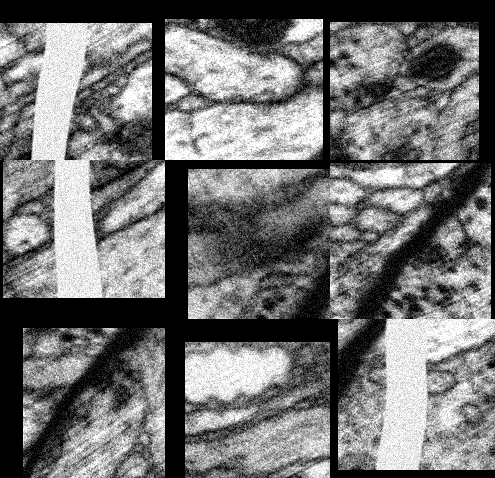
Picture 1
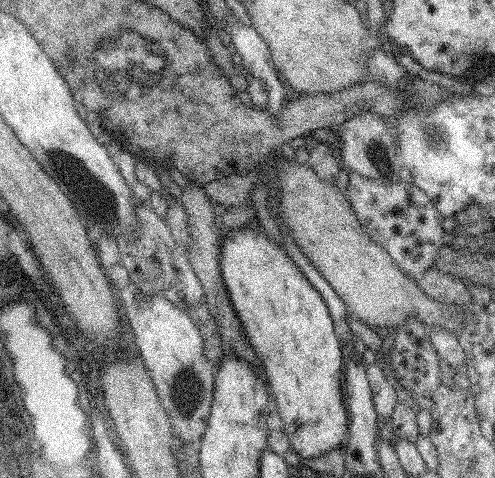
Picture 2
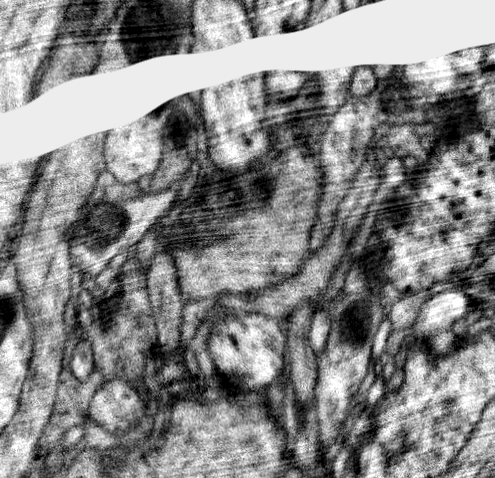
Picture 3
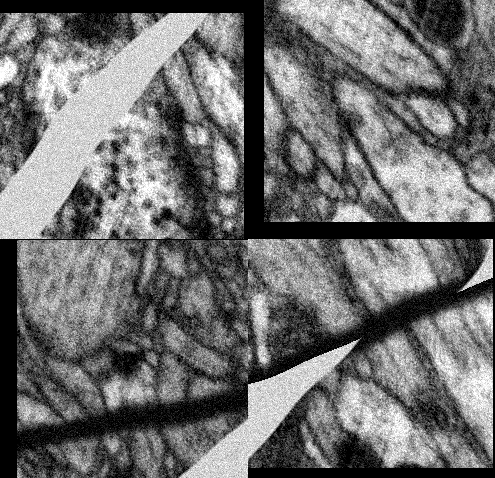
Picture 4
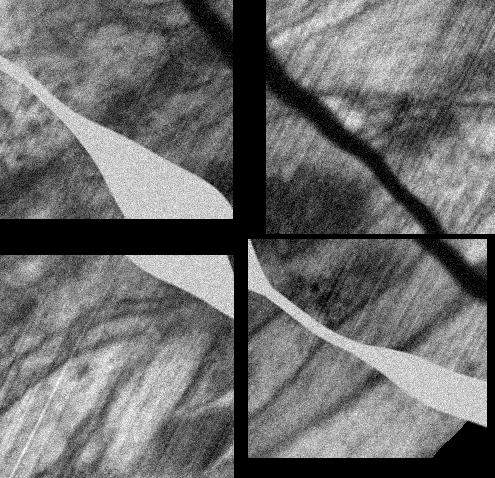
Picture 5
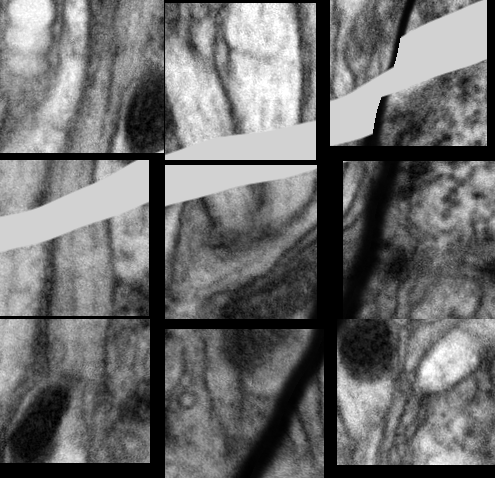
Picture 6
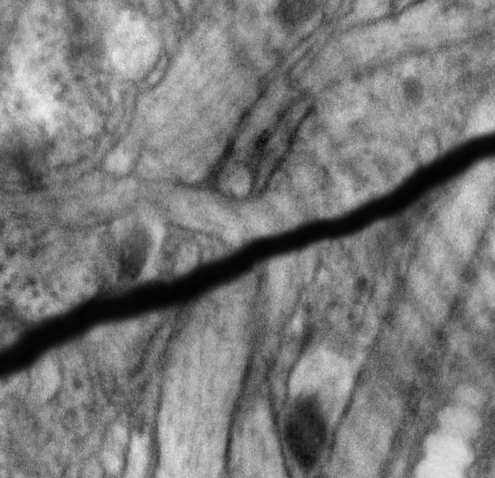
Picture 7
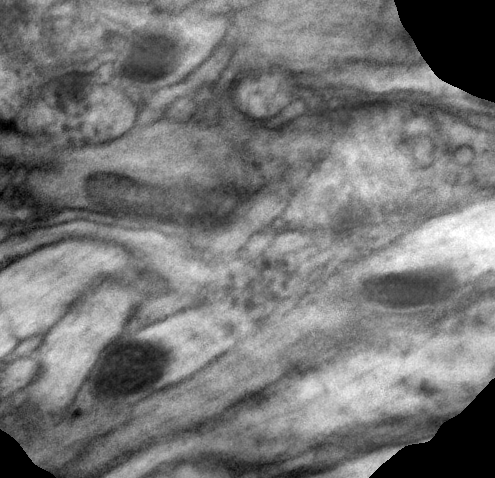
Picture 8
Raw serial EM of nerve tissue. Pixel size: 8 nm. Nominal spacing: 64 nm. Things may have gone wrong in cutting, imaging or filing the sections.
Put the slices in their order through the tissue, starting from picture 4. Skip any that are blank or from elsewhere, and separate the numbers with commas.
4, 3, 5, 6, 8, 1, 7, 2

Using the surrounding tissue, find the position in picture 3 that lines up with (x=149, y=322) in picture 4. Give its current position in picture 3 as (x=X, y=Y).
(x=178, y=379)

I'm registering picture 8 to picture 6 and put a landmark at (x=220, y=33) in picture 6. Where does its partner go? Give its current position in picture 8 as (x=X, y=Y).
(x=14, y=356)

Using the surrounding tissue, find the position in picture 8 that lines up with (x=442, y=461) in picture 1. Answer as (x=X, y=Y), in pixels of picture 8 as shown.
(x=370, y=139)

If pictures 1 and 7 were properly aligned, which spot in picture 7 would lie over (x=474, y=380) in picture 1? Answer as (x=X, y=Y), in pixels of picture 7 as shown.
(x=430, y=107)

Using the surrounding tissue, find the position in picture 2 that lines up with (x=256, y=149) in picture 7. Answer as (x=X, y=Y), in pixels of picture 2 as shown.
(x=242, y=60)

